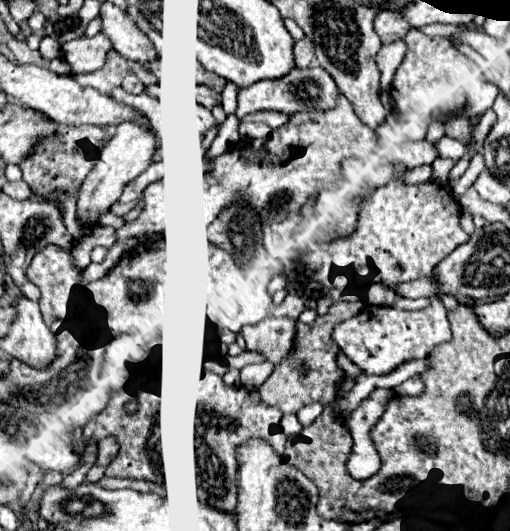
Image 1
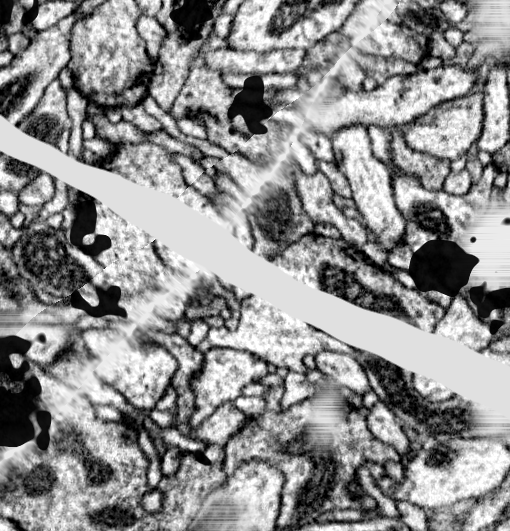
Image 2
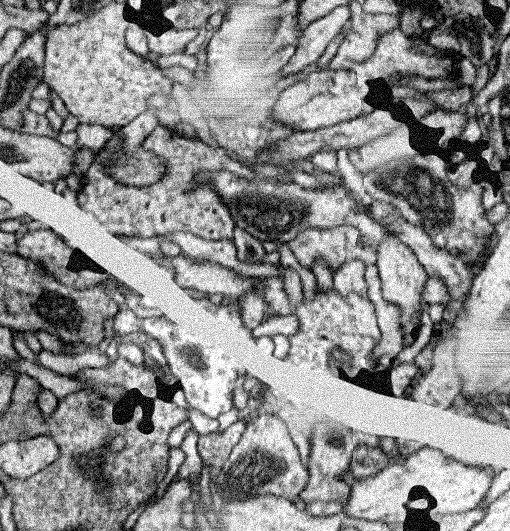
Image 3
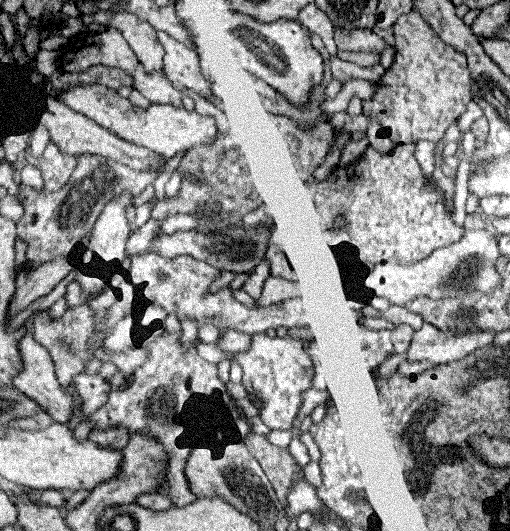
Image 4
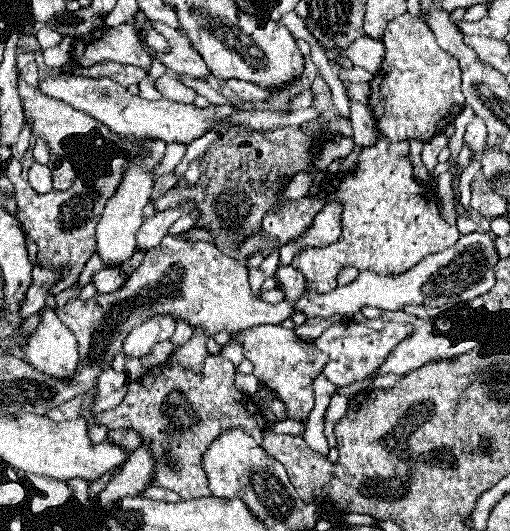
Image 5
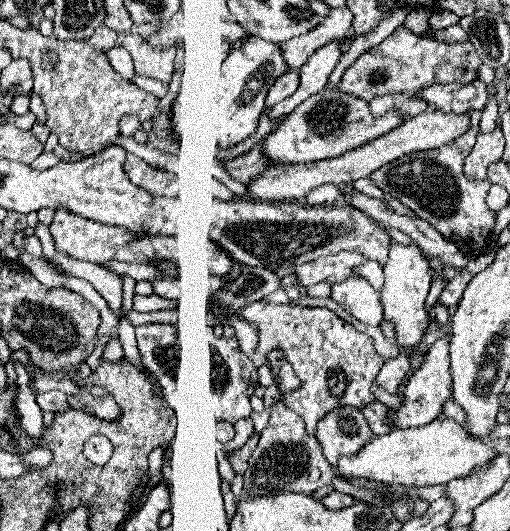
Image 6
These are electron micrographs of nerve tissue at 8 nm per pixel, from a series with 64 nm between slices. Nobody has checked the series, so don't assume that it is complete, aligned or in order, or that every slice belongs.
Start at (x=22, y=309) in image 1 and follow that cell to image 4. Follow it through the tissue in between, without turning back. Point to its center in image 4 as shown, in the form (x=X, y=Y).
(x=38, y=382)

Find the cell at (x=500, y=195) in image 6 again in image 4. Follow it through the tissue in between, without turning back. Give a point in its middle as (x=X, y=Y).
(x=0, y=173)

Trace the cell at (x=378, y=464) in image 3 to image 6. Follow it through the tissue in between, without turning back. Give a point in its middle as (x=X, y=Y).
(x=375, y=413)

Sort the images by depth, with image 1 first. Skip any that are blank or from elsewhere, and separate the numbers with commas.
1, 2, 5, 4, 3, 6

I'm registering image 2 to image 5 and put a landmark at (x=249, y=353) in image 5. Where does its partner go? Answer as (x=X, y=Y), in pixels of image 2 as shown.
(x=242, y=377)

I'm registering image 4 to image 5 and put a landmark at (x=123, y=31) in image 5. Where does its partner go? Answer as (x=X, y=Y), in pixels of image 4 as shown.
(x=117, y=33)

